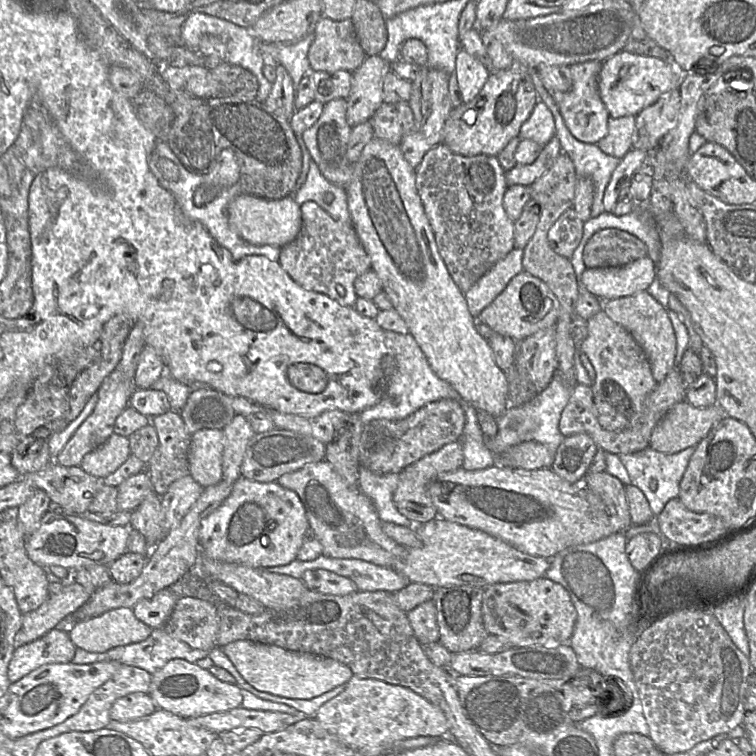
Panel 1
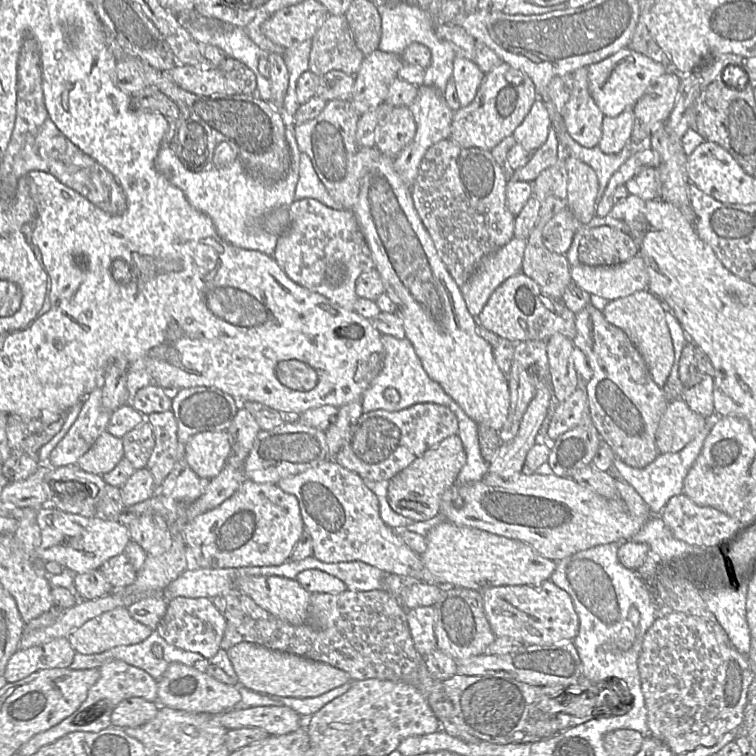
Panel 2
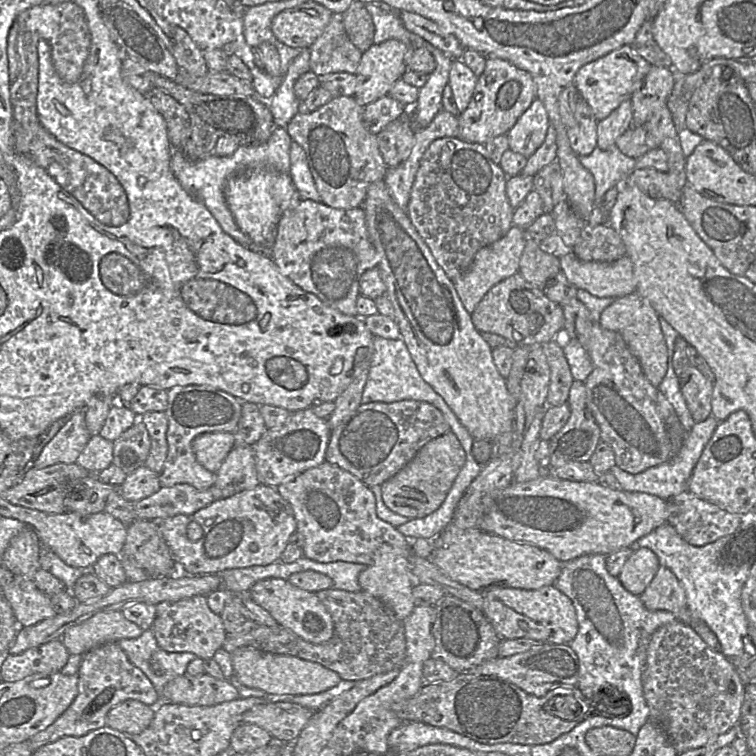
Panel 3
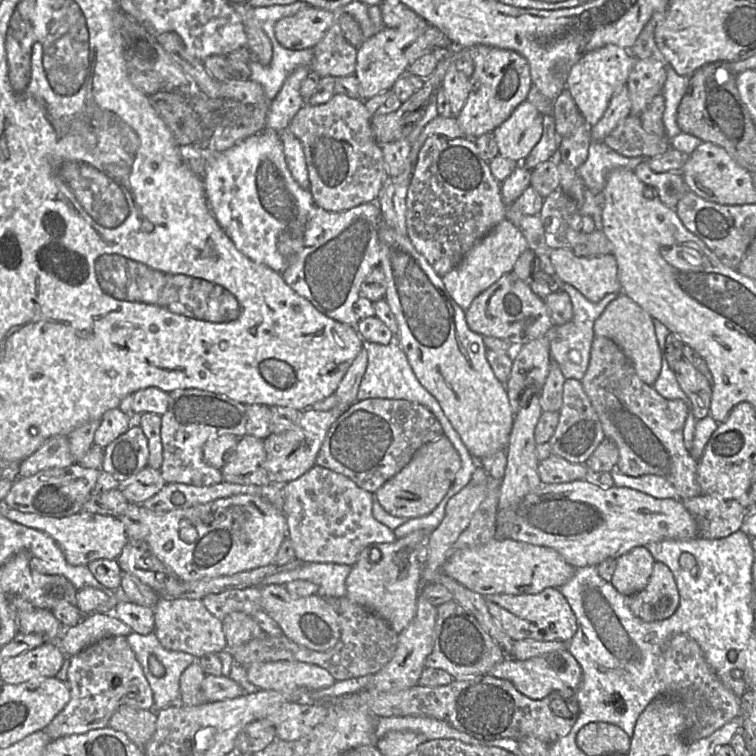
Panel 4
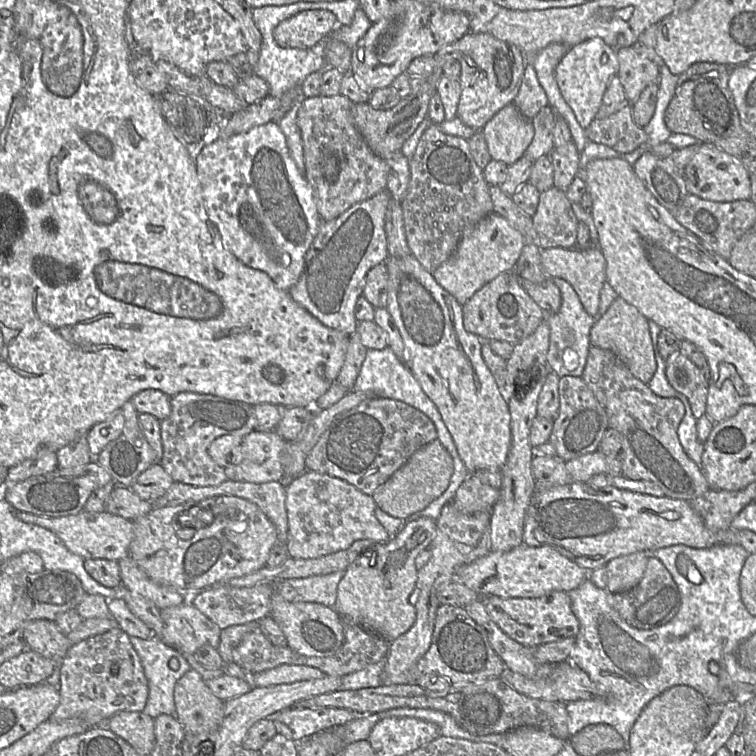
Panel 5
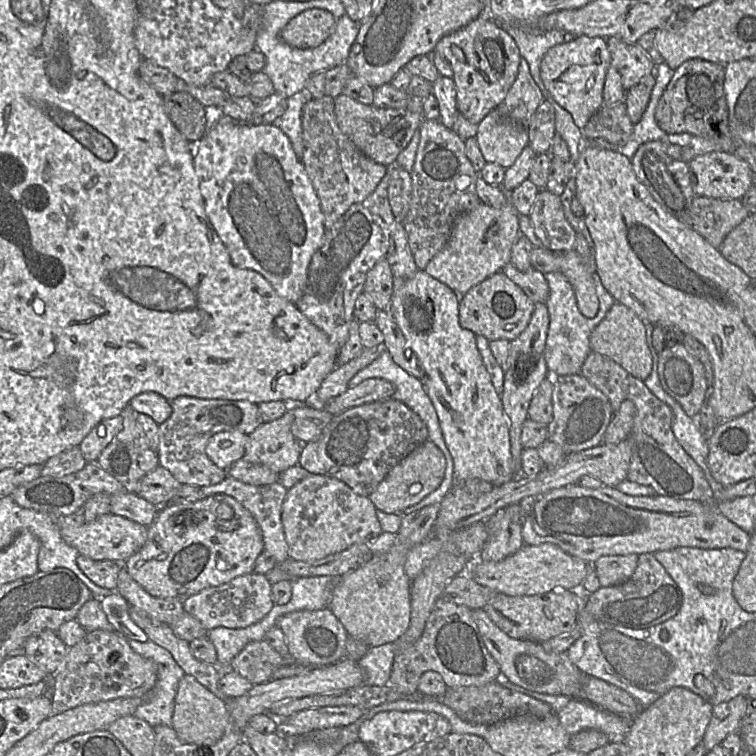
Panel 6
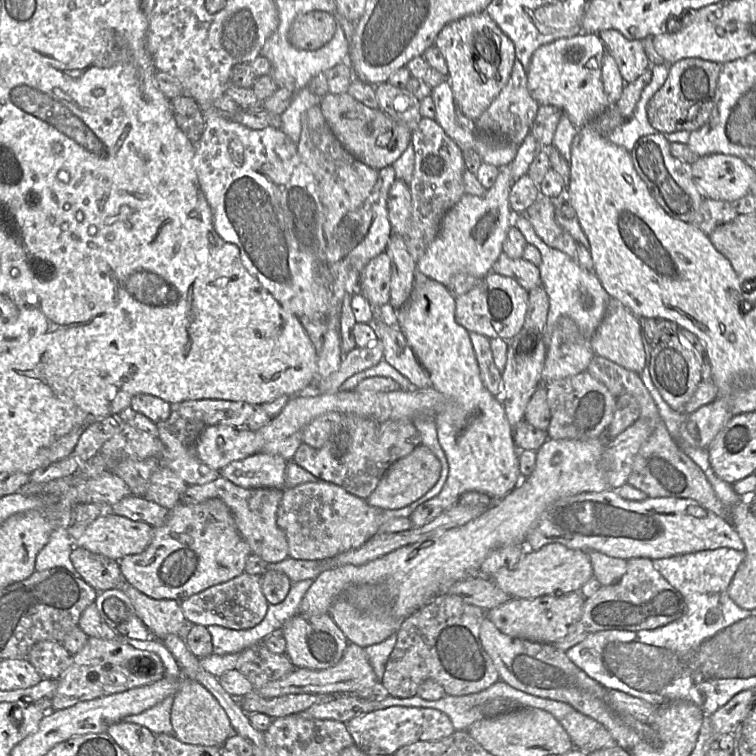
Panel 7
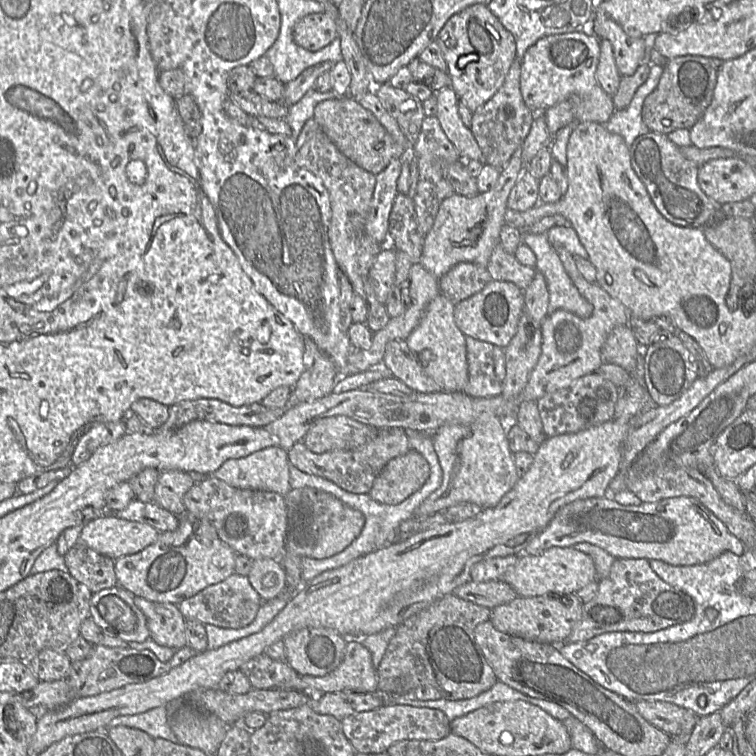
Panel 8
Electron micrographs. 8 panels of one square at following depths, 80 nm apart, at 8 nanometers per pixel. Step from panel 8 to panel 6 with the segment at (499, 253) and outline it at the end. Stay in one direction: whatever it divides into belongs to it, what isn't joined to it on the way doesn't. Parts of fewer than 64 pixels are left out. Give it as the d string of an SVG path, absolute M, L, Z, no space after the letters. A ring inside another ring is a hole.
M511 262L505 265L501 272L518 285L532 302L546 303L549 287L541 272L534 268L525 272L520 271Z

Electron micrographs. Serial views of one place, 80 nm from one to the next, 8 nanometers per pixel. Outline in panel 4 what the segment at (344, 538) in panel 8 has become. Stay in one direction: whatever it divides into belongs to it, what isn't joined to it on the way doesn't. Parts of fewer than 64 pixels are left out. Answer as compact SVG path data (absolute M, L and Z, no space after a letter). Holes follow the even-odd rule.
M313 466L299 478L283 486L284 514L288 524L287 539L292 543L295 559L309 563L334 563L353 566L362 550L377 543L397 540L394 531L377 521L372 514L373 495L347 476L325 467Z

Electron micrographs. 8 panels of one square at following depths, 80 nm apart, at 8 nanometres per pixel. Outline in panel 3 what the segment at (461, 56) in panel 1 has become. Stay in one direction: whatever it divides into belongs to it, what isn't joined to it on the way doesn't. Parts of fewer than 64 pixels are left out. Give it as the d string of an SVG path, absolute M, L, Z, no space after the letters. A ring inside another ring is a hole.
M454 58L449 71L448 85L457 105L459 113L468 106L475 89L478 77L461 59Z

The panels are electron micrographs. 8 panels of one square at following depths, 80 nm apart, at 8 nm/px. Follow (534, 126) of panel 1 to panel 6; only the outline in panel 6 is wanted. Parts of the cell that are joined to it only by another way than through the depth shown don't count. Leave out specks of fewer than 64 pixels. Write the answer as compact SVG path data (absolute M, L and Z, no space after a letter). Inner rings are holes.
M496 109L478 124L476 140L486 163L509 168L529 143L527 127L502 117Z

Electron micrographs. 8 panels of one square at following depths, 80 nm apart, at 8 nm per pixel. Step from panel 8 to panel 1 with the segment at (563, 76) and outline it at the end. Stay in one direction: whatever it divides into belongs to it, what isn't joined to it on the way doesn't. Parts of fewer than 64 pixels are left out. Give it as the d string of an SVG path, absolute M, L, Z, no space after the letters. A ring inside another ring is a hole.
M621 50L602 62L598 77L599 94L611 118L636 116L664 93L679 88L682 74L671 61Z

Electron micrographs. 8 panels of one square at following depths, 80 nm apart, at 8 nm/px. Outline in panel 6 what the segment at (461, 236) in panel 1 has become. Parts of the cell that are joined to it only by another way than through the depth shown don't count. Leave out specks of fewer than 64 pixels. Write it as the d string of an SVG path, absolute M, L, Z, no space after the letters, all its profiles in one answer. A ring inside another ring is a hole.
M424 119L419 129L420 142L410 173L412 197L403 225L417 268L424 271L430 260L446 245L457 217L481 202L476 193L479 174L465 154L465 140L439 120Z

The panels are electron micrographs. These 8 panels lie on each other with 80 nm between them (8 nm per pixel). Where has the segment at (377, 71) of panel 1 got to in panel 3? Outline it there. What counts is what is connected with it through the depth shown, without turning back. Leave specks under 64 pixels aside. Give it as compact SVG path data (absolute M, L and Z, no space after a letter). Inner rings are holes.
M390 39L373 44L362 53L356 71L357 103L365 107L388 95L396 81L402 78L412 47L399 40Z

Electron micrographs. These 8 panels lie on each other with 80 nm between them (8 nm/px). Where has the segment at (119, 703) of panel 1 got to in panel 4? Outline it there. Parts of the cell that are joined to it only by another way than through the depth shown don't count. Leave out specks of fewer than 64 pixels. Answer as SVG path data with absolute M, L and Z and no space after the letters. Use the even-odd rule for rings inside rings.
M123 705L109 720L108 727L123 732L133 743L144 750L156 730L157 714L153 710Z

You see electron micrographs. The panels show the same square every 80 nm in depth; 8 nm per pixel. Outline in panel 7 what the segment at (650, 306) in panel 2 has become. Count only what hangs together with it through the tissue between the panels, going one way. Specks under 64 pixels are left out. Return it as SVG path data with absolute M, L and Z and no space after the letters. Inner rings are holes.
M617 302L591 338L595 355L638 375L646 366L640 319Z

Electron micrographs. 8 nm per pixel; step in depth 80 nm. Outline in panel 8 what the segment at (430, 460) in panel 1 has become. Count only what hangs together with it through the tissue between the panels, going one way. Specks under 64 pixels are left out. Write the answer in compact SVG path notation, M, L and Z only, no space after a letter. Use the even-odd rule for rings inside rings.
M410 449L392 458L377 475L370 491L379 503L397 505L418 491L430 475L430 466L424 456Z

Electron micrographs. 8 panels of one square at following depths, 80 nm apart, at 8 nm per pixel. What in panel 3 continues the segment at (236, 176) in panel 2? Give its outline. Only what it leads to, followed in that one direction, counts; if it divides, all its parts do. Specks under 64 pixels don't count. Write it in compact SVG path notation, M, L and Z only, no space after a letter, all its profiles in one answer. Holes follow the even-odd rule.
M274 127L267 142L255 147L241 146L232 155L226 157L211 155L199 161L189 161L185 159L181 150L173 148L170 167L183 189L195 200L206 206L226 234L245 247L250 247L253 242L236 224L224 196L225 184L231 177L251 173L256 169L272 169L282 173L290 173L301 199L321 200L304 149L293 141L287 129L282 127Z

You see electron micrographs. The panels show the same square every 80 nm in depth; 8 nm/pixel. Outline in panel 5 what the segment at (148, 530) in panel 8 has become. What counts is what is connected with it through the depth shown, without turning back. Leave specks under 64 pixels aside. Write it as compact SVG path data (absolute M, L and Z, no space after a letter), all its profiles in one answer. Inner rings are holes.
M82 510L75 515L62 517L38 516L23 511L15 511L23 522L44 527L55 533L66 547L83 559L109 559L119 561L130 556L130 544L134 536L133 521L109 512L90 513Z

